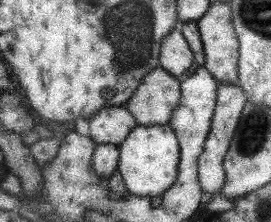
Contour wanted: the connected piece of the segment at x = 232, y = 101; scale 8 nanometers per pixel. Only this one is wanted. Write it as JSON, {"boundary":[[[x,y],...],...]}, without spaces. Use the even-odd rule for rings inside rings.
{"boundary":[[[219,83],[219,92],[216,96],[215,116],[212,118],[210,131],[204,154],[199,158],[198,178],[202,186],[202,193],[219,194],[224,185],[227,174],[224,171],[224,158],[227,156],[229,145],[236,134],[242,113],[248,104],[248,95],[239,84]]]}

